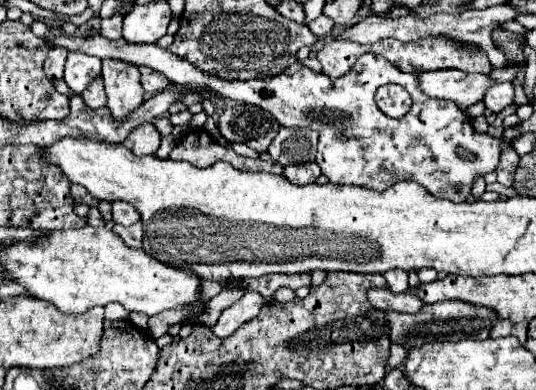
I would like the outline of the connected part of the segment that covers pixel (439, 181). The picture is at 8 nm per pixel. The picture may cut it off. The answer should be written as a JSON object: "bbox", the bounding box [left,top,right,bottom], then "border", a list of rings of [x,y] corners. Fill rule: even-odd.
{"bbox":[47,35,503,201],"border":[[[53,35],[47,39],[47,43],[51,47],[65,47],[69,51],[83,51],[87,55],[95,55],[99,59],[111,57],[111,59],[121,59],[133,65],[147,65],[159,73],[163,73],[165,77],[169,77],[169,81],[173,85],[181,85],[181,87],[203,87],[223,99],[231,99],[231,101],[239,101],[239,103],[247,103],[247,105],[255,105],[265,109],[267,113],[271,113],[277,123],[281,127],[307,127],[319,133],[319,143],[317,143],[317,163],[323,171],[323,175],[331,181],[331,183],[339,183],[339,185],[359,185],[359,187],[367,187],[373,191],[385,191],[389,189],[389,185],[395,185],[397,181],[415,181],[419,185],[423,185],[429,193],[433,193],[435,197],[441,199],[449,199],[449,201],[467,201],[467,197],[471,195],[471,187],[473,181],[489,171],[497,169],[499,157],[501,157],[501,145],[503,145],[503,137],[491,137],[487,133],[479,133],[473,129],[473,125],[469,123],[469,117],[457,109],[457,105],[453,105],[453,101],[445,101],[445,99],[431,99],[425,97],[425,93],[421,93],[421,87],[417,85],[417,75],[413,73],[403,73],[397,67],[393,67],[389,61],[385,61],[383,57],[377,55],[363,55],[357,59],[357,63],[353,65],[353,69],[337,79],[331,81],[329,77],[325,77],[323,73],[317,73],[309,67],[305,67],[303,63],[295,61],[291,67],[287,67],[281,75],[271,77],[271,79],[249,79],[249,81],[225,81],[217,75],[209,75],[201,69],[197,69],[193,63],[185,61],[183,57],[175,57],[173,53],[167,53],[167,49],[159,47],[157,43],[153,45],[129,45],[123,39],[119,41],[109,41],[101,35],[95,37],[73,37],[73,35]],[[385,83],[397,83],[403,85],[411,99],[413,99],[413,107],[411,111],[401,117],[401,119],[391,119],[385,113],[379,111],[377,103],[375,103],[375,91],[379,85]],[[457,147],[465,147],[469,149],[475,159],[473,161],[463,161],[459,159],[459,155],[455,153]],[[461,183],[461,191],[453,191],[453,185]]]}

